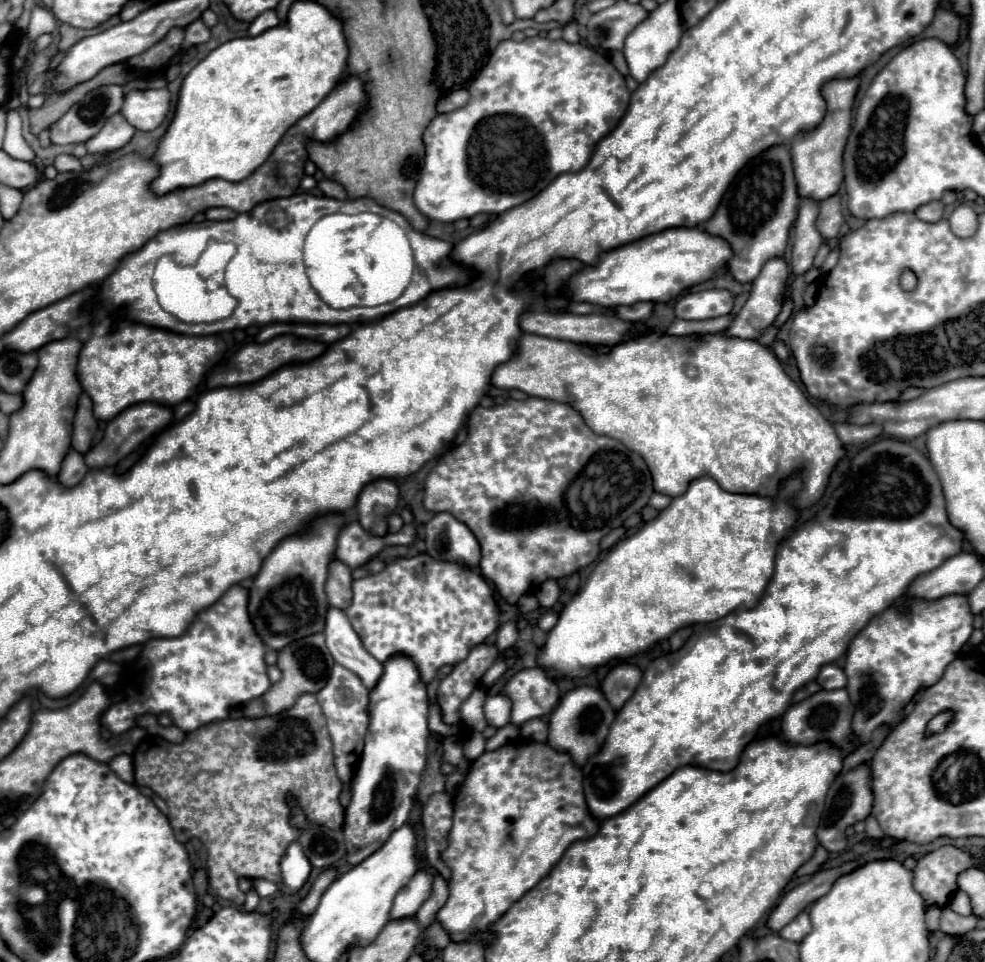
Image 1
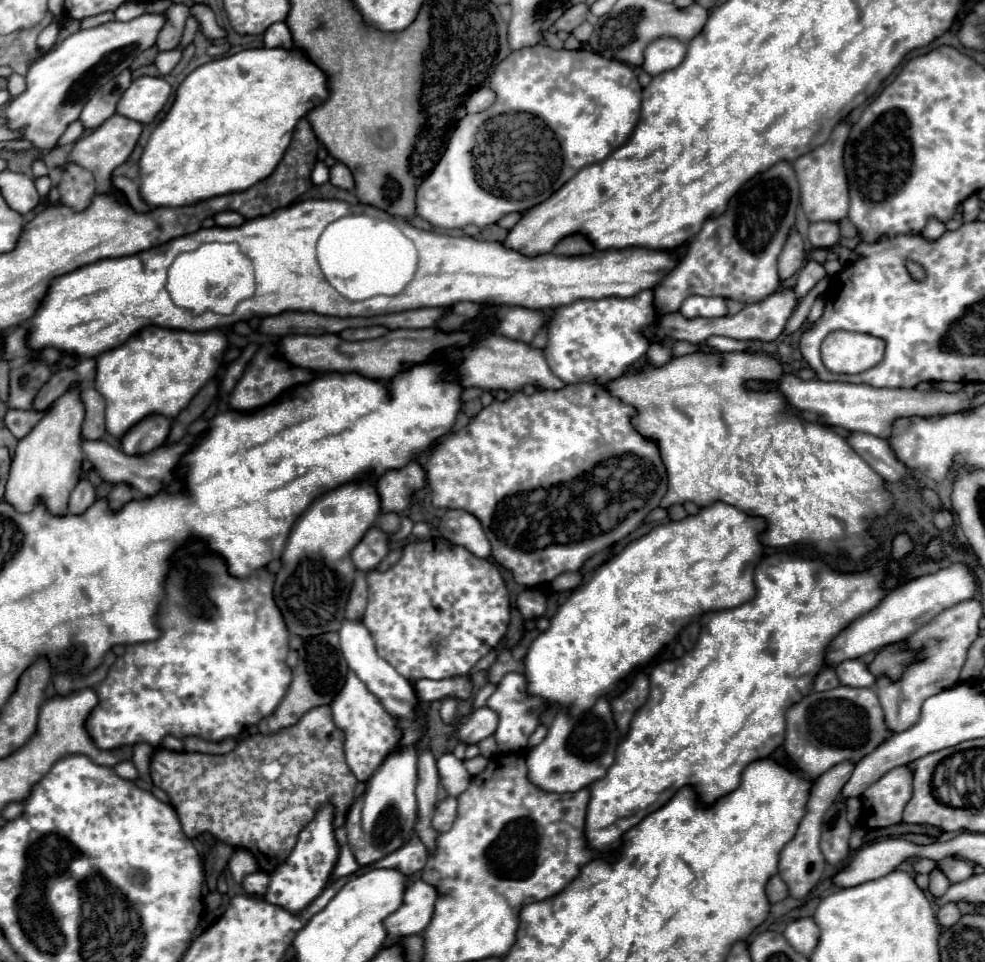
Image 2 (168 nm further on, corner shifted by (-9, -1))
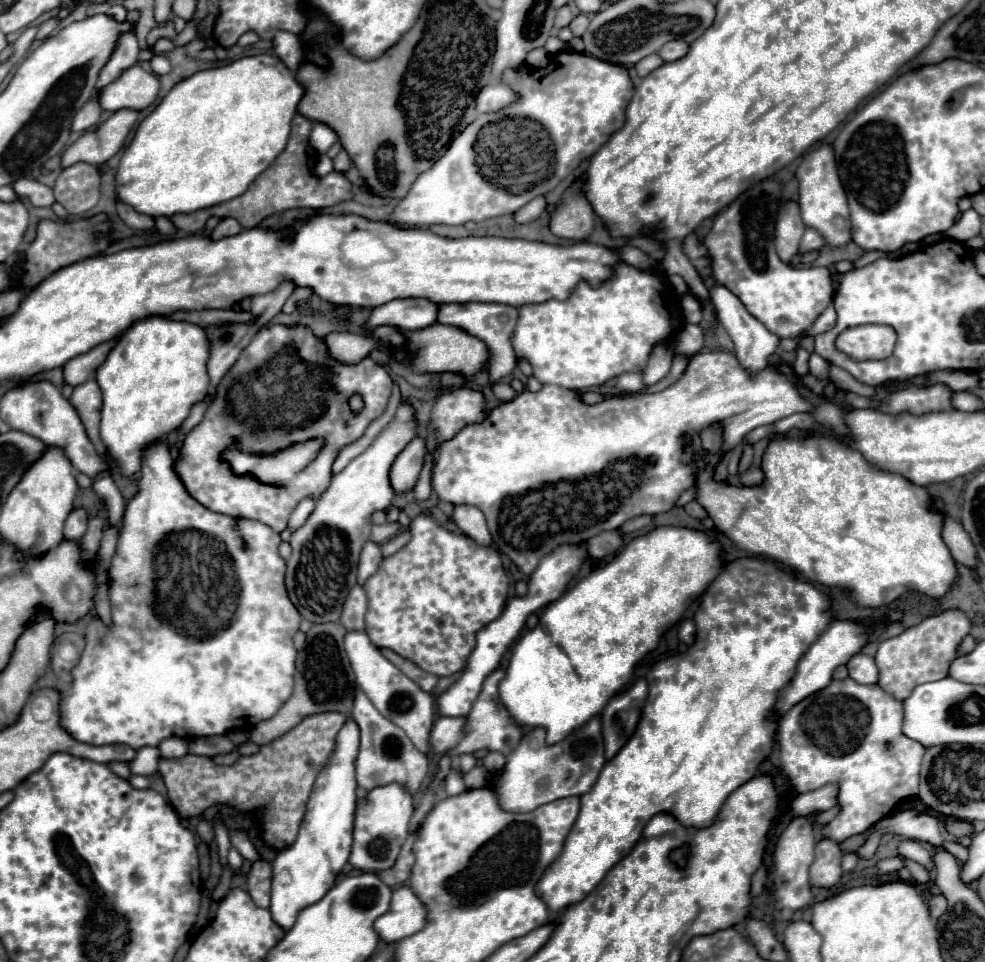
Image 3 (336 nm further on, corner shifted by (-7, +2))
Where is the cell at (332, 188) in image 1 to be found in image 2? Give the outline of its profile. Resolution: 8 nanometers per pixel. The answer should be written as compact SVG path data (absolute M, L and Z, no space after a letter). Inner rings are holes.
M335 163L331 167L331 183L341 187L341 189L349 189L351 191L353 189L353 175L351 175L349 167L343 165L343 163Z

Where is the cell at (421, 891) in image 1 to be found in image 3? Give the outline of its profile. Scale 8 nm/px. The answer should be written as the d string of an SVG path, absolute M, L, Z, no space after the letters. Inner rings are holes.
M401 886L393 892L391 908L387 914L375 920L375 930L385 942L399 942L425 926L425 904L413 896L409 886Z

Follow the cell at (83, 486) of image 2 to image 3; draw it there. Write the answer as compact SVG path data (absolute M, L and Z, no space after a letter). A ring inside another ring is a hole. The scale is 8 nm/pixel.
M73 508L65 522L65 538L69 540L81 540L87 530L87 510L85 508Z

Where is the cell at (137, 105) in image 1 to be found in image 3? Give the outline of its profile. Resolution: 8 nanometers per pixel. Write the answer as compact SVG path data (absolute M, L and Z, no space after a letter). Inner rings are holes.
M139 64L127 68L119 80L109 84L99 96L103 110L117 112L121 108L145 110L151 106L159 94L161 82L153 72L143 70Z

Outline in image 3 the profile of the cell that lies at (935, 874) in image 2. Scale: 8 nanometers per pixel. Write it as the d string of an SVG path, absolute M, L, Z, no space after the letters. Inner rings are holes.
M905 840L899 846L899 854L903 858L909 858L917 864L921 864L925 870L933 868L933 848L921 844L921 842L913 842L913 840Z

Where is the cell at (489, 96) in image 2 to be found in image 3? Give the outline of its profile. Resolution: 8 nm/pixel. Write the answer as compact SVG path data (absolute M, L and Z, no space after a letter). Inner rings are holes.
M491 82L477 96L477 112L479 114L497 112L497 110L509 106L513 100L515 100L515 94L509 86L501 84L501 82Z

